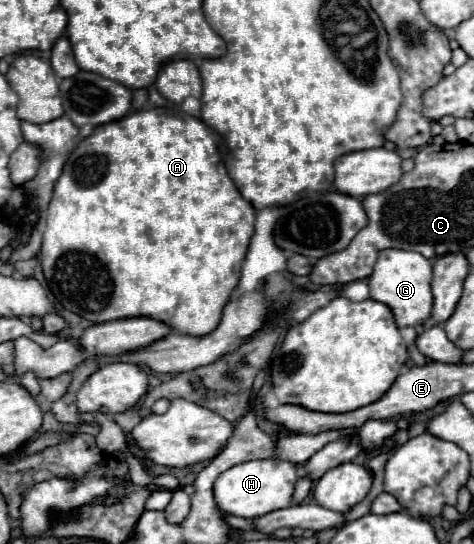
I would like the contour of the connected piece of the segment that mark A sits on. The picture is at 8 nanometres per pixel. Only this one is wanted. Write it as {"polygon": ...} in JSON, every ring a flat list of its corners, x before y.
{"polygon":[[152,108,152,110,138,110,122,118,120,122,108,122,106,126,98,126,88,138,84,138,68,156,64,164,64,172,54,184,54,196,46,210,46,230,40,250,40,264,46,276,46,282,56,296,56,300,70,312,80,314,90,322,108,322,116,318,132,318,132,316,148,316,160,320,180,334,190,336,204,336,210,334,222,316,222,308,228,302,232,290,240,280,240,268,254,234,254,218,256,210,250,202,246,202,238,188,234,186,232,178,226,172,224,160,216,143,218,137,202,120,174,108]]}

